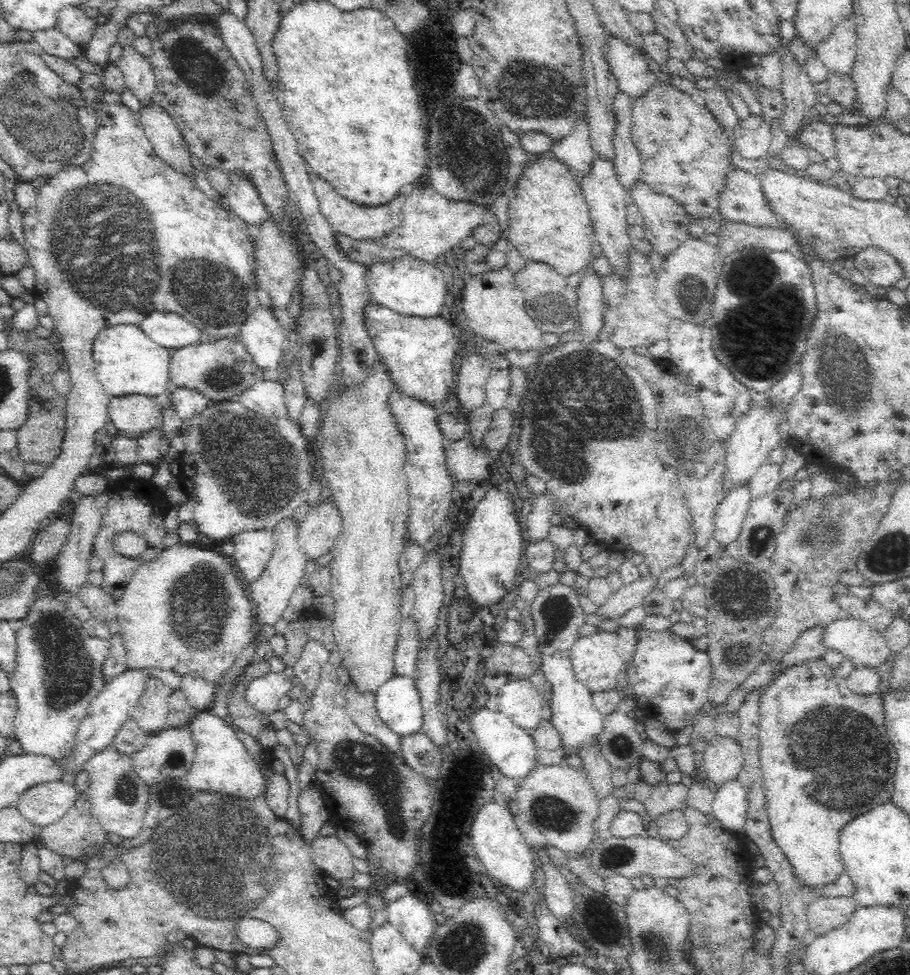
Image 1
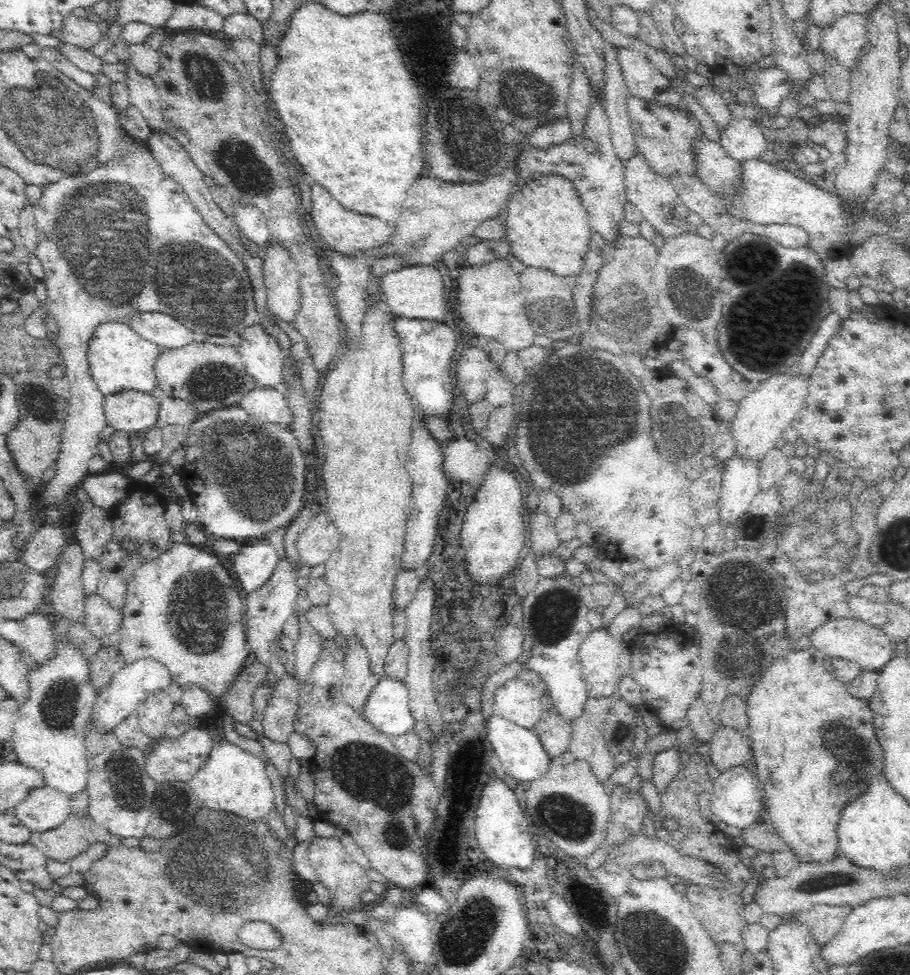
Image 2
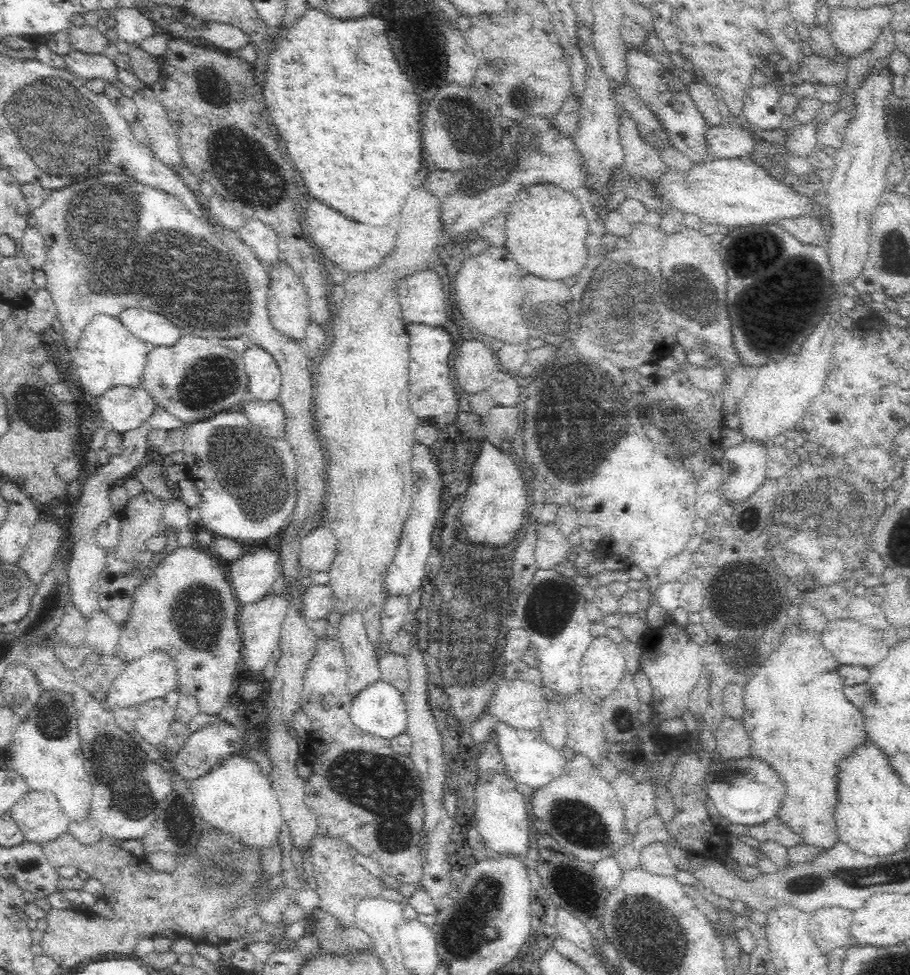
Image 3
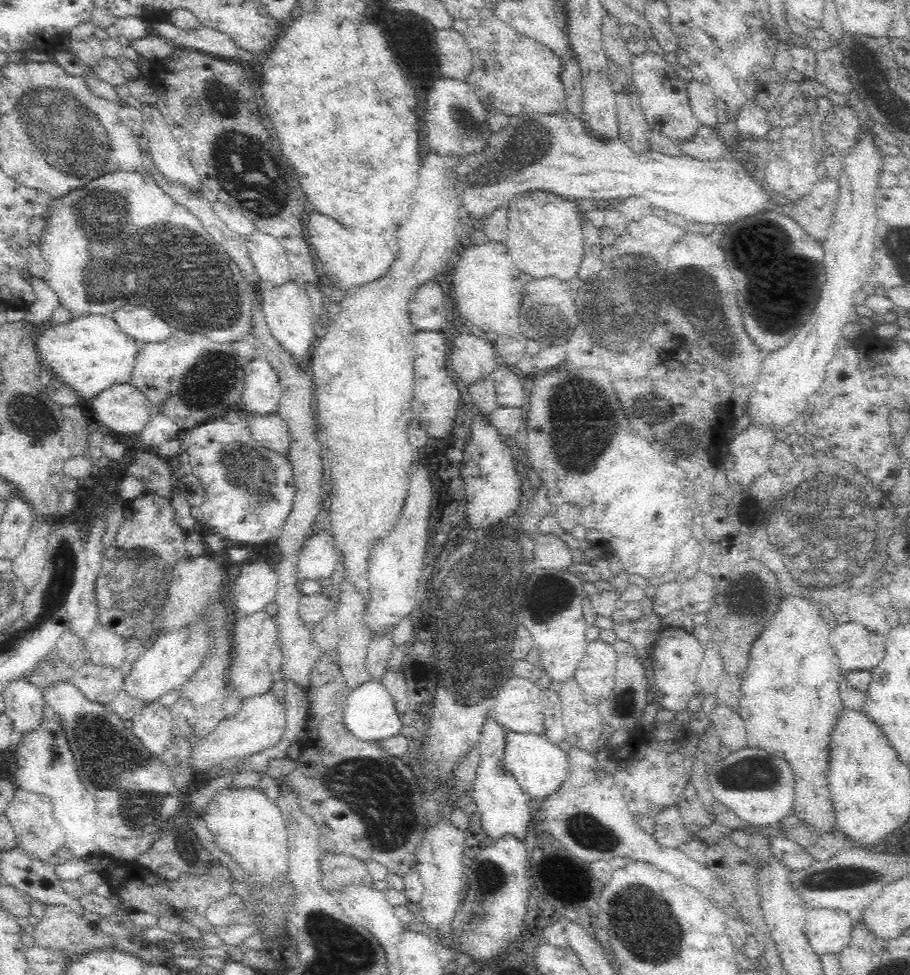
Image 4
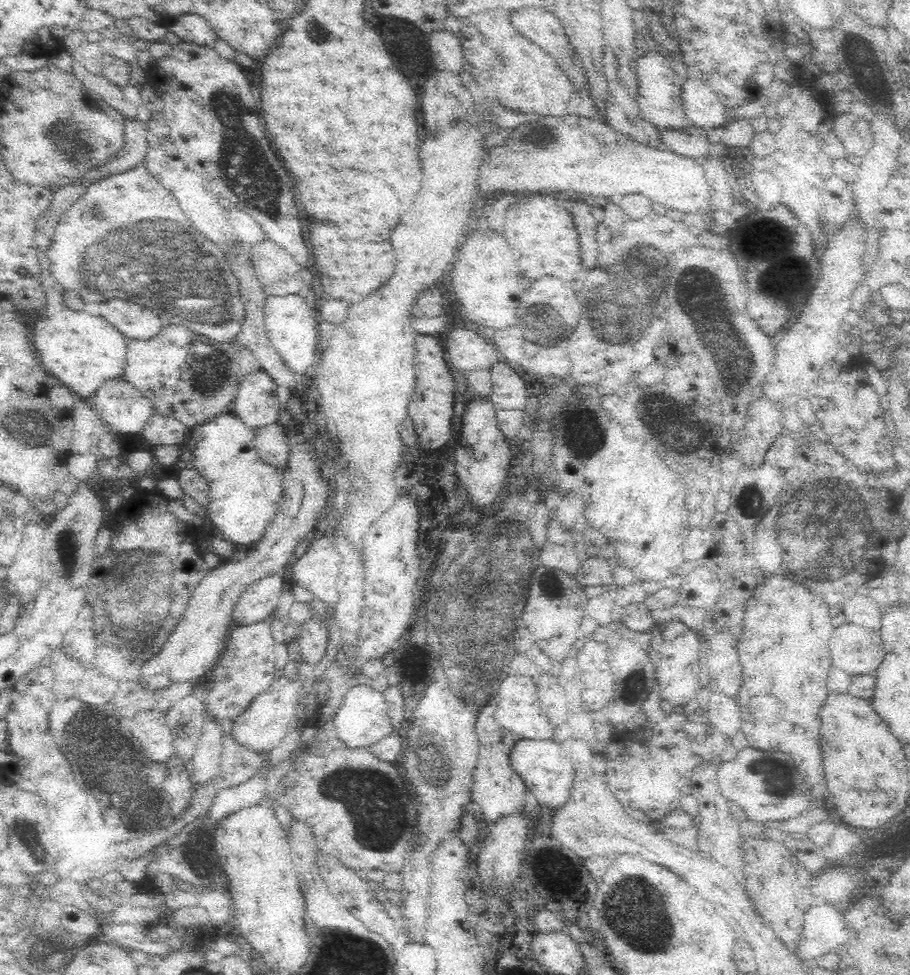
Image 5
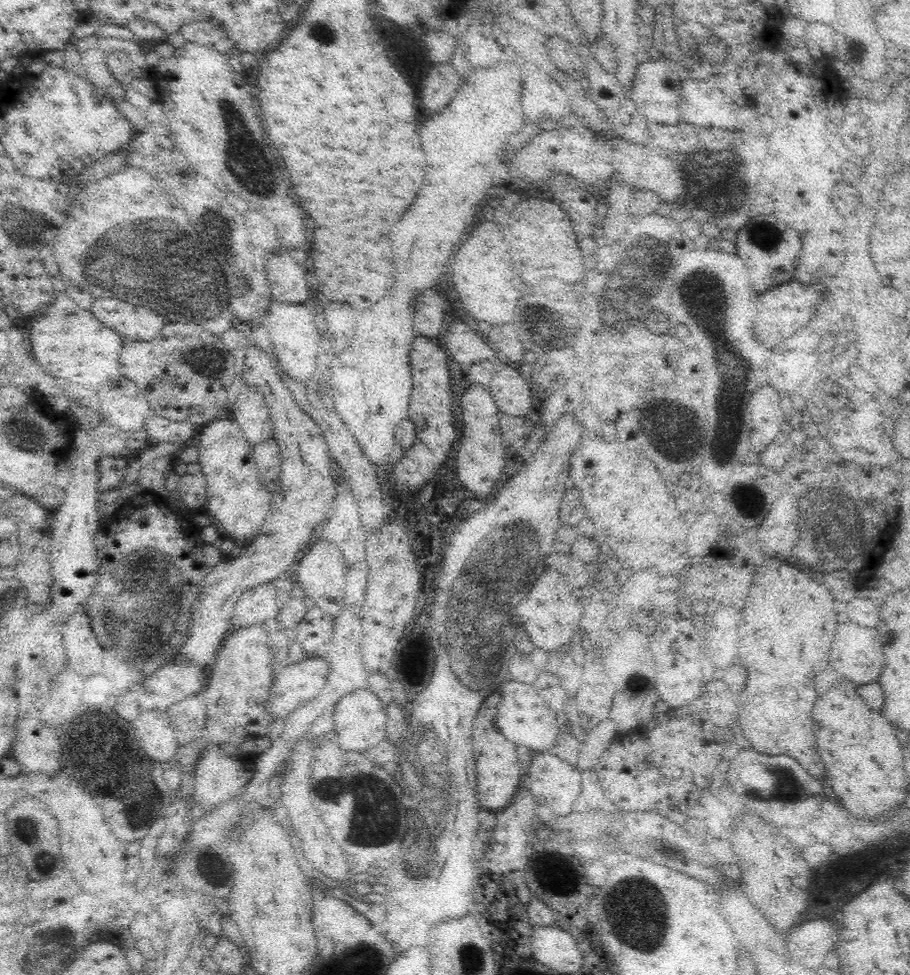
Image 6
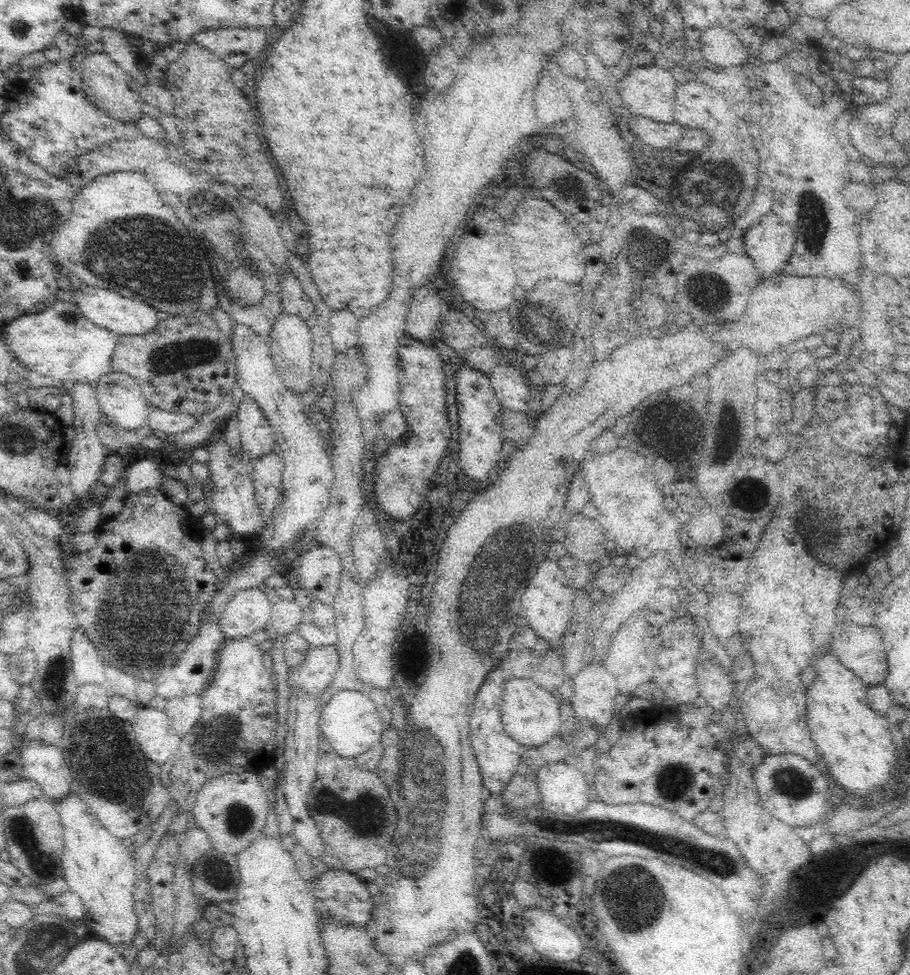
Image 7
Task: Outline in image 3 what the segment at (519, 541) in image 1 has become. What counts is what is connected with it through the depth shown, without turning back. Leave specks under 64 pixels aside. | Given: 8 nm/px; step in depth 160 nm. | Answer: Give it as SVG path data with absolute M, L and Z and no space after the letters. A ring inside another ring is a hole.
M483 440L471 466L469 473L469 488L462 508L462 530L474 542L486 544L506 544L512 538L517 538L517 532L524 523L527 511L526 500L529 497L522 481L522 466L520 460L512 460L510 454Z

